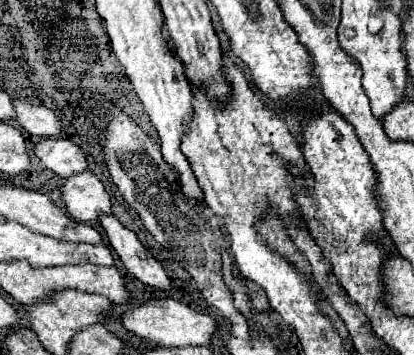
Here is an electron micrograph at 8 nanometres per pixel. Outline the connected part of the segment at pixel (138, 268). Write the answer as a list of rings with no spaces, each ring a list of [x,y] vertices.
[[[98,214],[98,222],[104,228],[110,246],[114,248],[130,276],[160,290],[170,288],[170,278],[166,276],[164,268],[146,252],[134,232],[126,230],[112,214]]]

